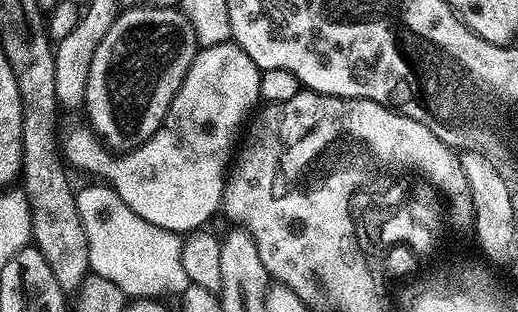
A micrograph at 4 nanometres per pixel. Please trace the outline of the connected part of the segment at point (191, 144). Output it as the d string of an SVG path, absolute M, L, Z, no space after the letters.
M235 41L219 43L213 47L200 47L166 113L164 124L141 147L117 157L100 142L95 133L90 129L83 129L84 131L70 132L68 140L63 140L63 158L69 168L77 167L80 171L101 175L104 178L101 180L107 181L116 190L118 197L122 197L122 201L126 201L126 205L130 205L130 209L134 209L138 217L150 221L150 225L158 225L177 233L203 228L207 224L204 222L215 211L217 214L221 210L226 172L233 158L238 136L254 108L261 102L260 73L260 68L254 65L254 61L250 61L250 57Z

